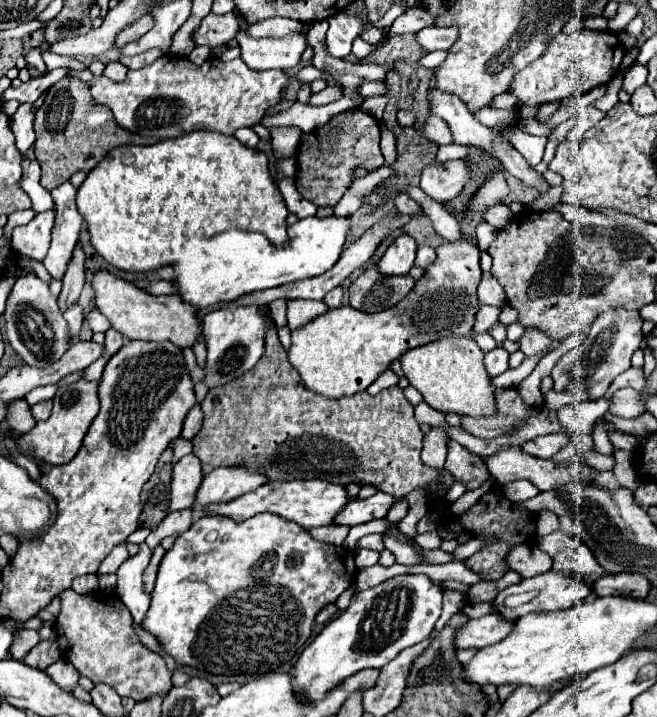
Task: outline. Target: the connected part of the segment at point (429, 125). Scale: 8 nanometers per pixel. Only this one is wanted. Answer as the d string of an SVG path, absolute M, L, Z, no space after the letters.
M429 113L427 121L425 121L423 135L425 135L431 143L435 143L435 145L447 145L447 143L451 143L449 125L447 125L441 117L437 117L437 115L433 115L433 113Z

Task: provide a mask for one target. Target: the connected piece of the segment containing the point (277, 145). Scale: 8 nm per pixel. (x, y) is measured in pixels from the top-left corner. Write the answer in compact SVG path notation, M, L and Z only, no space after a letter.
M273 127L271 139L273 139L273 153L277 153L277 159L289 159L297 153L301 131L297 127Z

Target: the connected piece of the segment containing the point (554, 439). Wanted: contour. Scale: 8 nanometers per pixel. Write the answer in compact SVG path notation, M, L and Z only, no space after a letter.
M553 433L553 435L543 435L543 437L535 437L531 441L527 441L521 449L527 455L533 457L541 457L541 459L551 459L557 451L561 451L567 445L567 435L565 433Z

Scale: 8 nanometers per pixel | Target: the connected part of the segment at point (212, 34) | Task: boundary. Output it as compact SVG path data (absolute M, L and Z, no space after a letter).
M209 13L201 19L199 27L195 27L191 37L197 47L205 45L213 49L213 47L221 47L229 43L231 39L235 39L237 31L239 31L239 23L233 13L227 13L227 15Z

